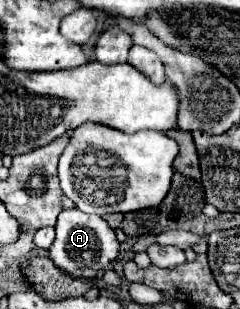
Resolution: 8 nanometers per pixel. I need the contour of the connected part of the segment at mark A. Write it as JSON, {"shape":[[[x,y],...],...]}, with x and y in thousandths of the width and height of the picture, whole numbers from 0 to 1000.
{"shape":[[[329,673],[263,680],[238,706],[229,744],[238,770],[221,783],[221,803],[204,803],[204,822],[238,867],[279,874],[321,900],[413,893],[496,822],[496,777],[479,770],[479,751],[413,693],[354,693]]]}

